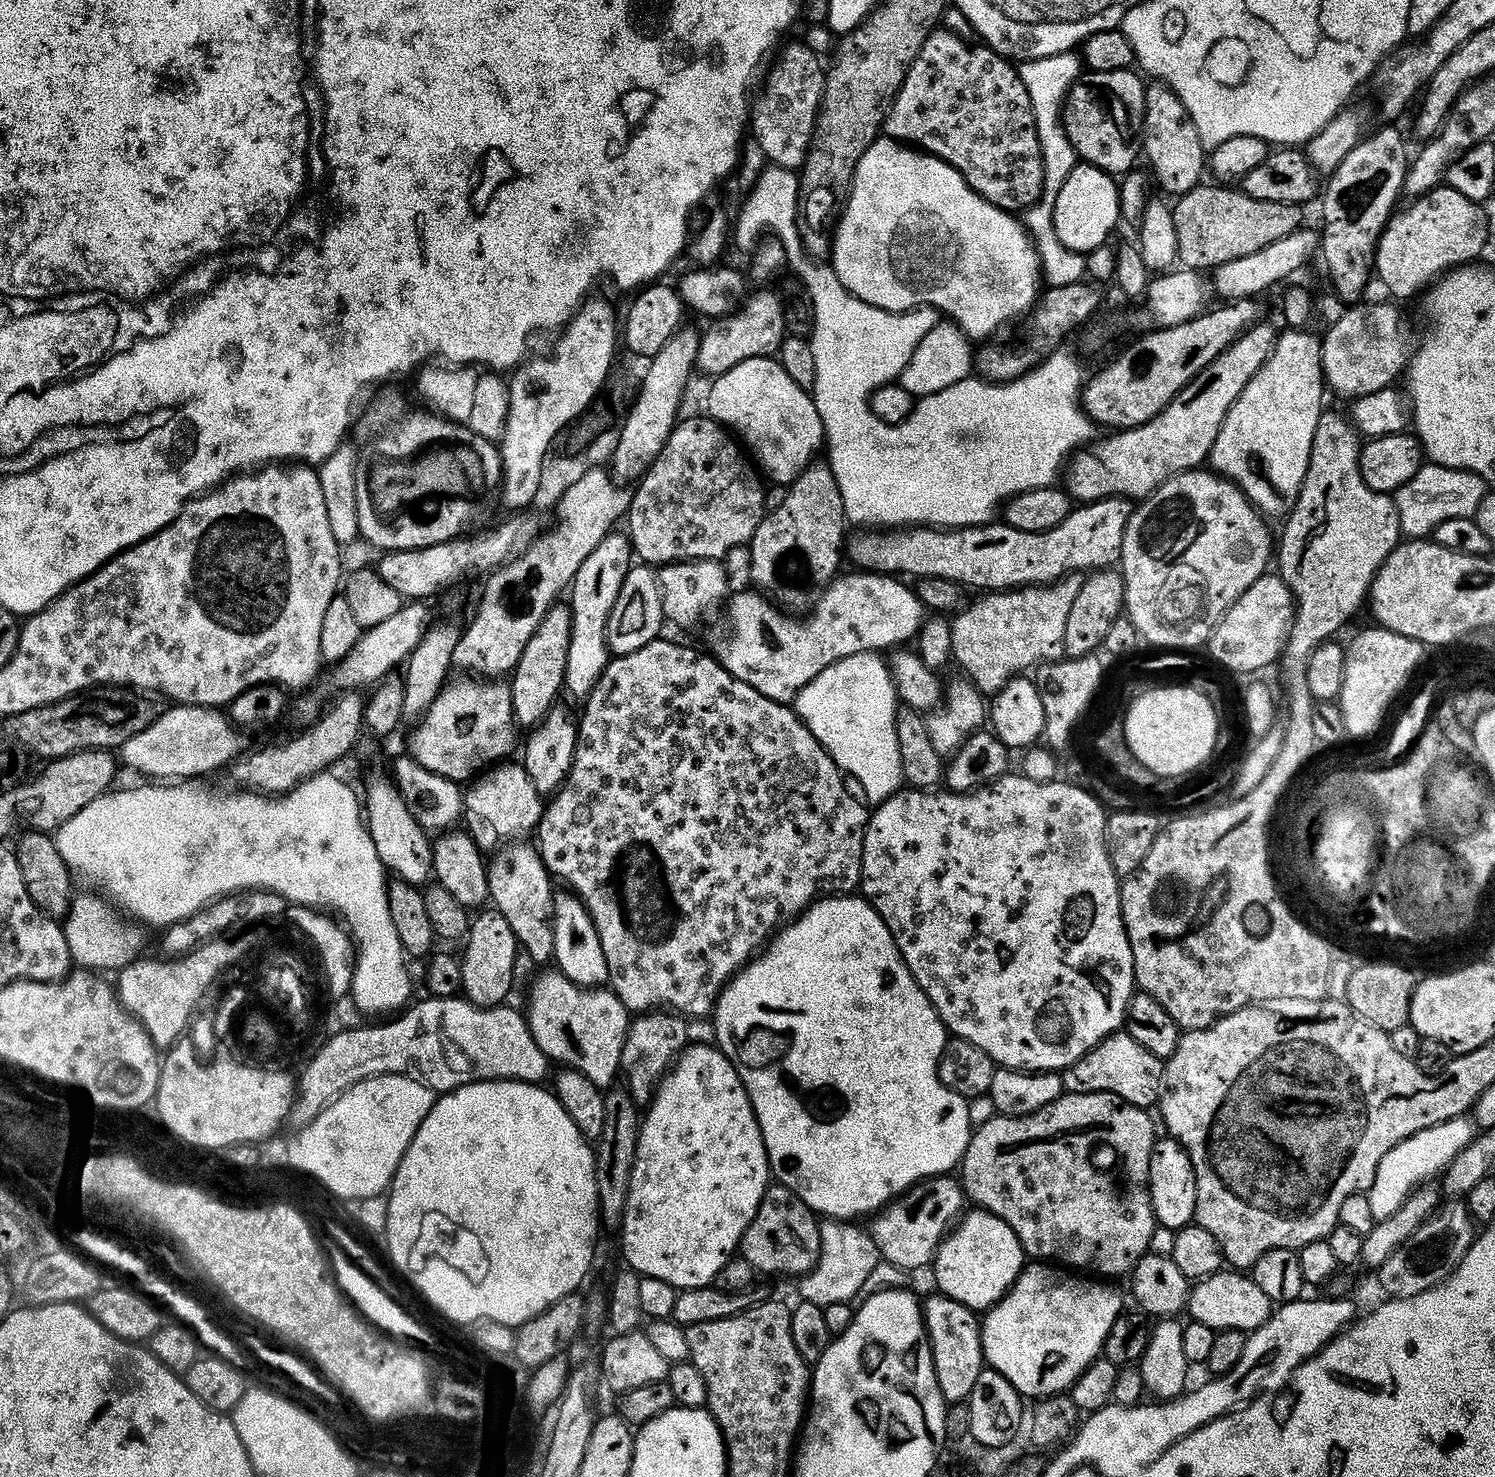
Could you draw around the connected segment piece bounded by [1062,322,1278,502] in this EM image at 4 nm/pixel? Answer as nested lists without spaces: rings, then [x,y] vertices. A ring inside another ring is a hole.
[[[1261,322],[1246,329],[1225,352],[1218,354],[1218,358],[1210,362],[1210,366],[1206,366],[1199,372],[1157,416],[1150,418],[1150,422],[1137,428],[1113,431],[1105,435],[1108,436],[1105,440],[1098,441],[1097,439],[1091,445],[1092,452],[1084,452],[1088,450],[1073,452],[1062,476],[1063,487],[1071,499],[1076,502],[1091,502],[1105,500],[1111,496],[1143,498],[1152,495],[1159,484],[1165,484],[1170,477],[1176,476],[1179,472],[1199,469],[1208,459],[1208,452],[1214,446],[1214,438],[1218,438],[1218,430],[1230,406],[1238,398],[1238,394],[1242,394],[1246,382],[1250,382],[1250,378],[1254,378],[1254,374],[1258,374],[1260,367],[1268,361],[1272,347],[1276,344],[1277,335],[1278,332],[1267,322]]]

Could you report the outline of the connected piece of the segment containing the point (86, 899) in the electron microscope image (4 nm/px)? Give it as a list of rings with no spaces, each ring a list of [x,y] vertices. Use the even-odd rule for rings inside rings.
[[[73,895],[68,914],[63,917],[62,927],[73,961],[81,969],[119,970],[141,955],[140,947],[144,944],[144,936],[140,933],[139,926],[123,920],[106,901],[99,900],[96,896]]]

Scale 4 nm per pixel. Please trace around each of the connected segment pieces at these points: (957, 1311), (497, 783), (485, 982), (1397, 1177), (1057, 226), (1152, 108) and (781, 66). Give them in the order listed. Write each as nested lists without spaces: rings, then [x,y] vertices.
[[[935,1294],[922,1304],[924,1326],[928,1329],[928,1341],[932,1347],[932,1361],[936,1375],[936,1387],[945,1401],[964,1402],[978,1382],[978,1374],[986,1366],[984,1347],[980,1337],[981,1321],[973,1309],[962,1306],[954,1298]]]
[[[500,762],[479,773],[464,792],[462,824],[481,850],[496,850],[517,838],[527,837],[524,835],[527,832],[529,835],[540,822],[541,794],[534,790],[534,782],[526,774],[523,763],[512,763]]]
[[[477,911],[471,921],[464,946],[460,962],[463,999],[480,1008],[503,1005],[507,1001],[504,999],[507,998],[508,991],[512,988],[512,975],[516,972],[516,952],[518,956],[516,935],[514,930],[510,930],[510,922],[506,922],[506,918],[502,918],[498,911]]]
[[[1456,1116],[1453,1120],[1427,1128],[1417,1136],[1398,1142],[1398,1146],[1394,1146],[1394,1150],[1390,1150],[1390,1154],[1386,1154],[1382,1162],[1378,1162],[1378,1174],[1374,1174],[1374,1182],[1366,1193],[1374,1218],[1377,1221],[1390,1218],[1390,1214],[1394,1214],[1394,1210],[1398,1210],[1406,1202],[1406,1198],[1419,1184],[1439,1177],[1448,1163],[1470,1143],[1473,1135],[1473,1121],[1464,1116]]]
[[[1077,163],[1074,170],[1062,182],[1062,190],[1058,190],[1058,198],[1054,198],[1054,234],[1062,246],[1070,250],[1087,254],[1098,246],[1109,243],[1112,231],[1120,219],[1120,189],[1117,181],[1109,173],[1094,167],[1092,164]]]
[[[1149,79],[1144,89],[1144,130],[1142,133],[1142,156],[1148,159],[1147,167],[1151,175],[1172,195],[1172,198],[1179,198],[1184,192],[1190,191],[1201,183],[1203,172],[1206,172],[1206,145],[1198,134],[1182,98],[1174,94],[1167,84],[1160,83],[1159,80]]]
[[[786,44],[779,49],[780,57],[769,70],[764,89],[760,93],[757,91],[751,101],[750,136],[756,139],[769,165],[799,170],[804,166],[816,130],[816,116],[820,113],[820,103],[824,97],[826,68],[806,45]]]

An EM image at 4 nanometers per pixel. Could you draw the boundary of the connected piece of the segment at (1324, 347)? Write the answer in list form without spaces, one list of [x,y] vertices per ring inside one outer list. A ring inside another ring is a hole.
[[[1356,302],[1348,308],[1328,328],[1328,333],[1323,333],[1320,346],[1320,360],[1324,363],[1324,382],[1329,389],[1332,388],[1340,396],[1355,398],[1362,394],[1377,392],[1389,387],[1392,380],[1401,375],[1408,367],[1410,359],[1410,344],[1408,336],[1404,333],[1404,320],[1400,312],[1392,304],[1364,304]]]

